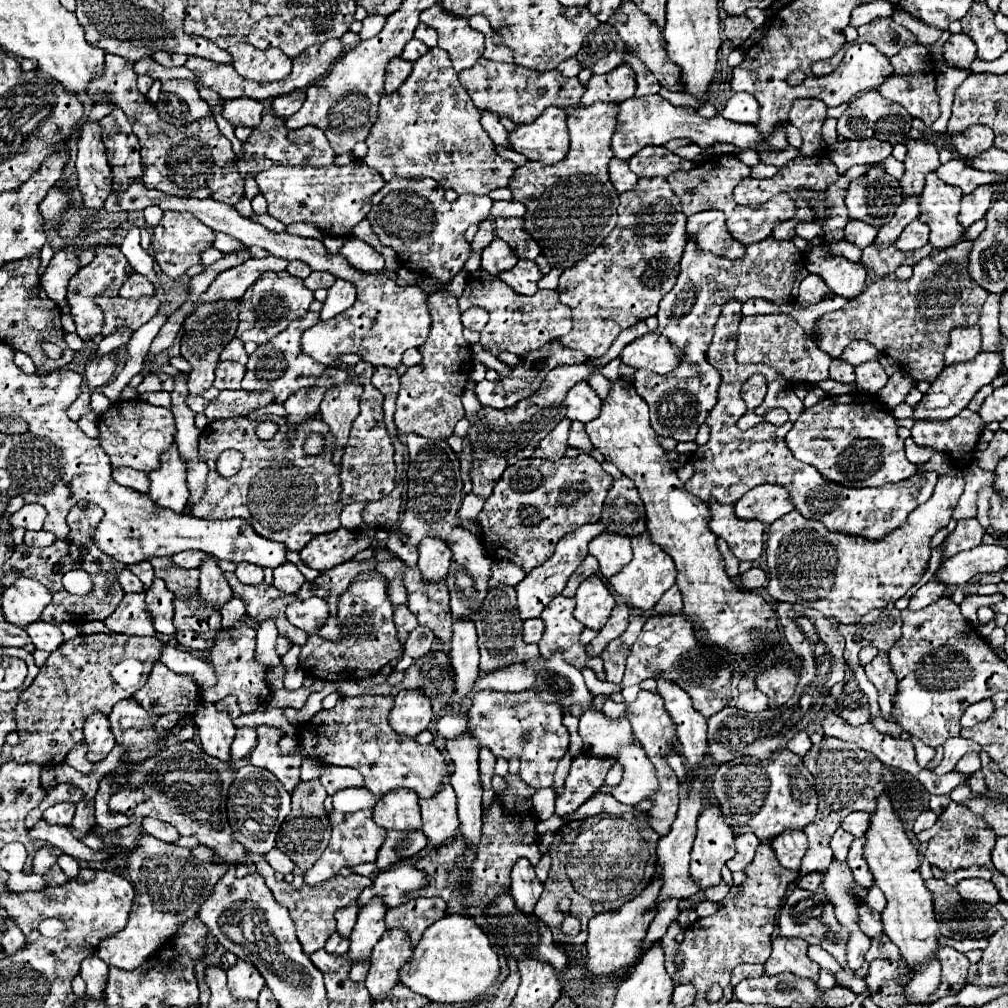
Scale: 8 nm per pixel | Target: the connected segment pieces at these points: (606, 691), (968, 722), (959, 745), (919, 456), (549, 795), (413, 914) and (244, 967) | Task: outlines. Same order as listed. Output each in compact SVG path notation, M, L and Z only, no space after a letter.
M584 668L582 675L589 691L596 695L609 696L616 692L621 692L624 688L622 684L614 684L610 682L602 682L597 679L595 673L590 668Z
M984 699L976 705L970 705L962 715L962 727L974 727L976 723L988 719L994 713L994 703L990 699Z
M956 737L956 739L948 739L944 743L944 759L940 763L940 767L936 767L934 771L936 773L948 773L948 771L954 771L958 759L970 751L980 751L980 747L968 739L962 739L962 737Z
M908 437L904 443L906 443L906 457L908 457L908 461L914 463L914 465L926 463L926 461L934 455L932 449L928 449L928 447L918 447L918 445L912 441L912 437Z
M538 789L534 795L534 809L540 821L546 821L554 815L554 791L552 789Z
M418 897L412 899L408 903L402 903L400 907L392 907L386 913L386 927L394 929L394 927L402 927L408 931L410 939L412 939L412 947L418 945L422 933L440 917L444 917L446 911L446 903L440 897Z
M238 959L234 965L226 969L228 973L228 989L236 999L258 999L258 993L262 991L264 977L252 967L252 963Z

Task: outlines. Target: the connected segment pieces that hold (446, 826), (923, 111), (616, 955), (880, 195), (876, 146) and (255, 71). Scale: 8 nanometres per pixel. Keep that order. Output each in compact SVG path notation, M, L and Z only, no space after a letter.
M450 777L442 779L440 791L430 799L418 799L422 809L422 831L432 845L440 845L444 841L454 839L458 831L458 815L456 815L456 795L450 785Z
M910 45L910 47L902 47L898 55L894 55L890 59L892 67L894 67L894 75L888 77L882 85L880 85L880 95L884 95L886 99L900 103L914 119L922 119L926 127L930 127L938 117L940 117L940 107L938 107L938 95L936 95L936 71L934 71L934 63L932 57L928 55L928 51L922 45Z
M648 883L648 887L640 895L636 895L634 899L624 903L620 909L606 911L606 913L600 913L590 919L588 939L586 939L586 951L588 951L586 967L590 973L594 973L596 977L612 975L618 969L626 969L636 961L636 957L640 953L640 941L644 939L644 935L656 915L656 907L652 907L652 903L656 903L658 893L660 893L660 883Z
M870 171L850 183L846 197L850 219L868 223L876 229L880 229L892 219L900 203L902 191L898 181L886 173L872 177Z
M880 139L842 141L830 149L830 159L838 167L838 173L844 175L852 165L872 165L884 161L892 149L892 143L884 143Z
M238 43L238 45L232 45L228 47L228 53L234 57L234 69L244 77L244 79L252 79L252 81L280 81L280 79L286 79L290 75L290 69L292 69L292 61L276 47L270 47L270 49L256 49L248 43Z

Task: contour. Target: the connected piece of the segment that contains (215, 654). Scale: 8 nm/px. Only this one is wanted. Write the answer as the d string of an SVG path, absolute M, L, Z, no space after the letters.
M238 621L232 631L222 629L216 635L214 647L208 651L208 663L216 669L218 683L206 691L202 691L202 699L206 703L214 703L224 699L226 695L238 697L238 705L242 713L252 713L258 705L266 703L270 697L270 687L266 685L266 667L254 661L254 645L256 645L256 631L246 625L246 621Z

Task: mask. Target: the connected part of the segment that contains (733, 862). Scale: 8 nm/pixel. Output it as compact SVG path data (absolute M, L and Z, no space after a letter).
M752 833L738 835L738 837L736 837L736 855L726 863L726 867L728 867L730 871L740 871L740 869L744 869L744 867L752 861L752 857L754 857L758 845L760 845L760 841L758 841L756 835L752 835Z

